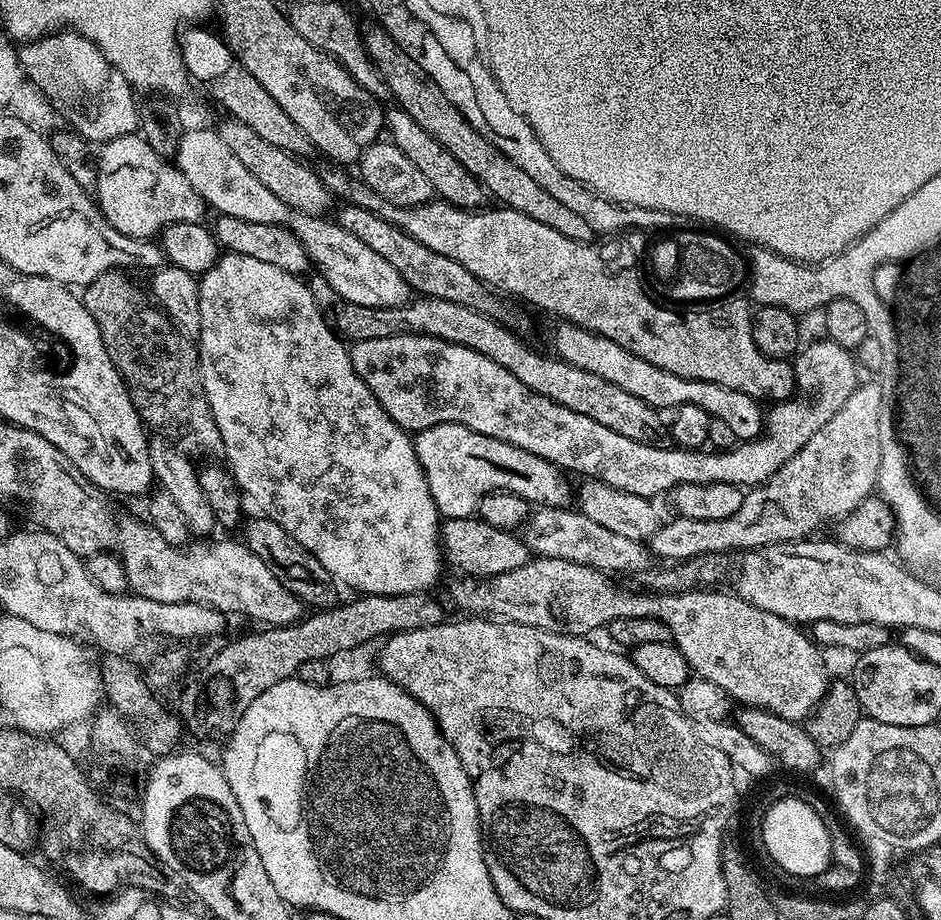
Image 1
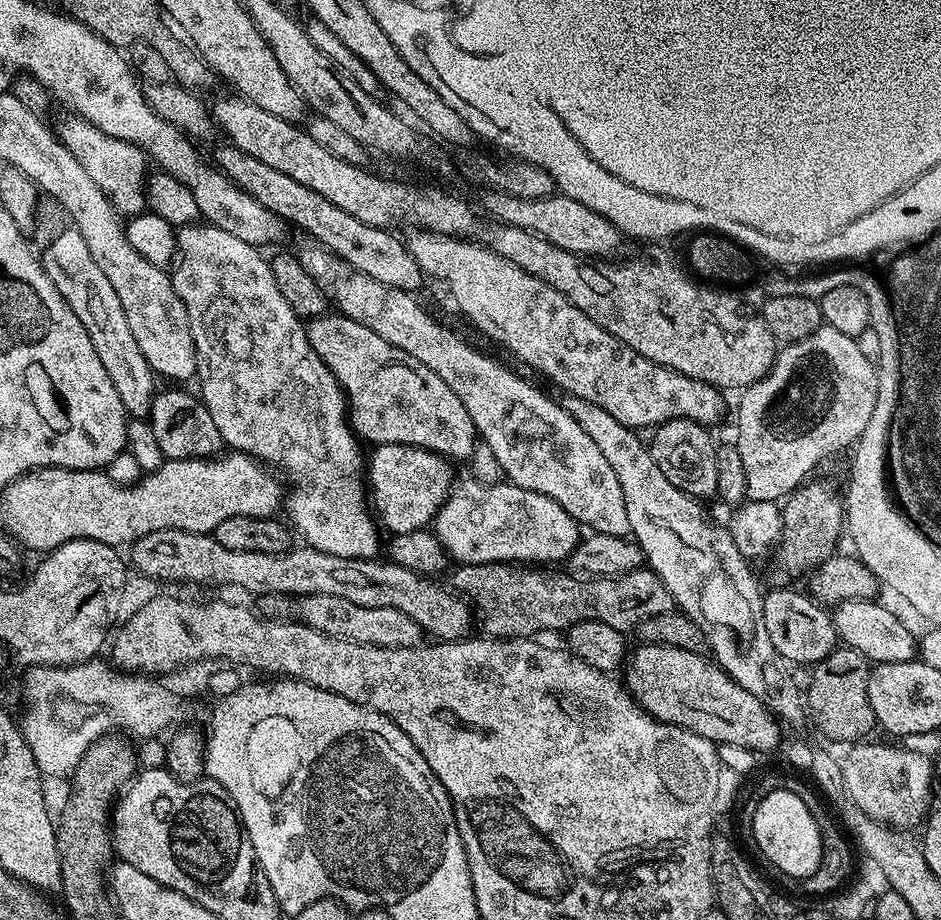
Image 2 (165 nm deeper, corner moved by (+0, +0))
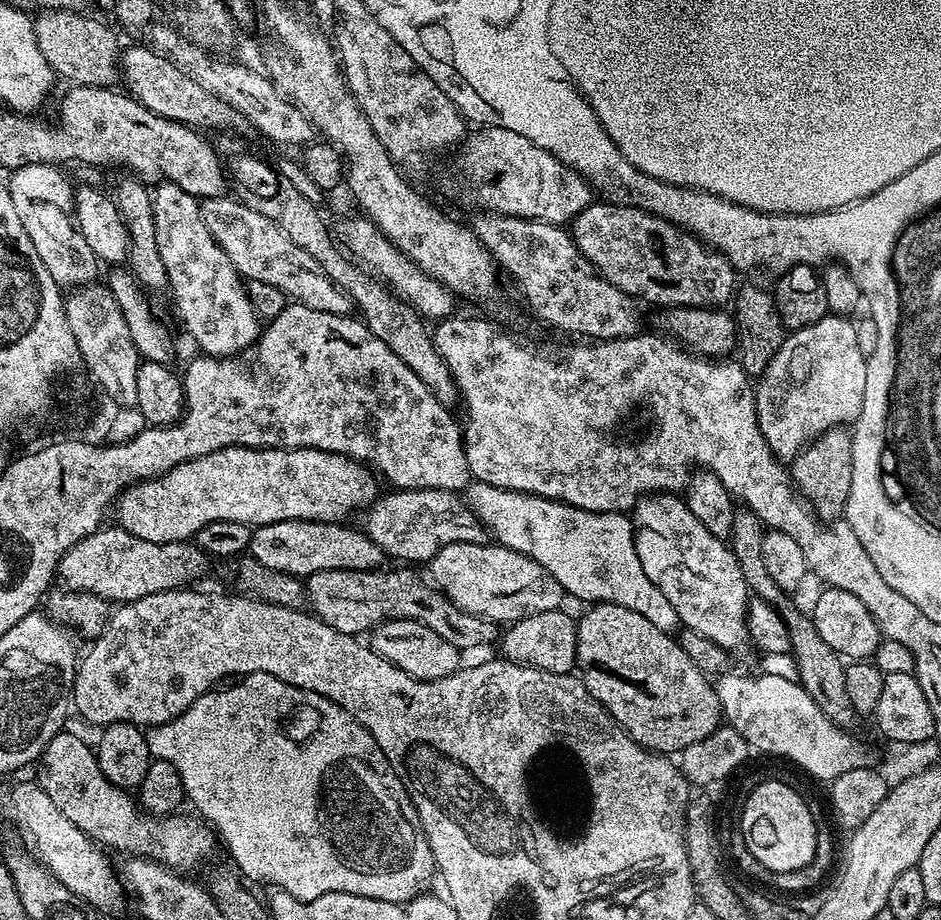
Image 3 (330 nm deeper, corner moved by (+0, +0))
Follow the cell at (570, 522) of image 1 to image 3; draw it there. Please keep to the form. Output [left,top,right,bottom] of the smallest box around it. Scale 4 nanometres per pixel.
[362,488,486,562]

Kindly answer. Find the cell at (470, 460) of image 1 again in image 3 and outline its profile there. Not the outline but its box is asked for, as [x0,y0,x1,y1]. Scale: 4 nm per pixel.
[118,446,378,544]

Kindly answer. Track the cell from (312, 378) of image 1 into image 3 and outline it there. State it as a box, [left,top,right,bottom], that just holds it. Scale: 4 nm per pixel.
[151,182,262,358]

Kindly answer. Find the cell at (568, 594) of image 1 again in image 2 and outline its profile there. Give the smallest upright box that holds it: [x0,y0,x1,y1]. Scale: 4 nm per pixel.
[130,528,474,642]

